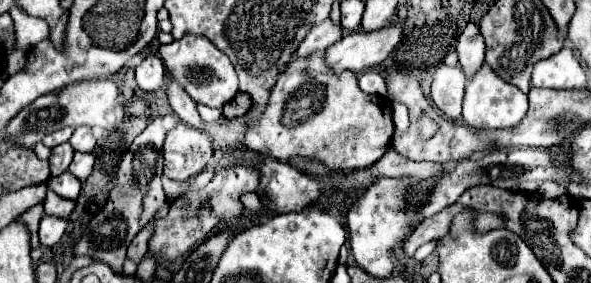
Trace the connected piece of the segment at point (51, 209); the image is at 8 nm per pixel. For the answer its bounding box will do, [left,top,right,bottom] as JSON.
[43,190,75,218]

